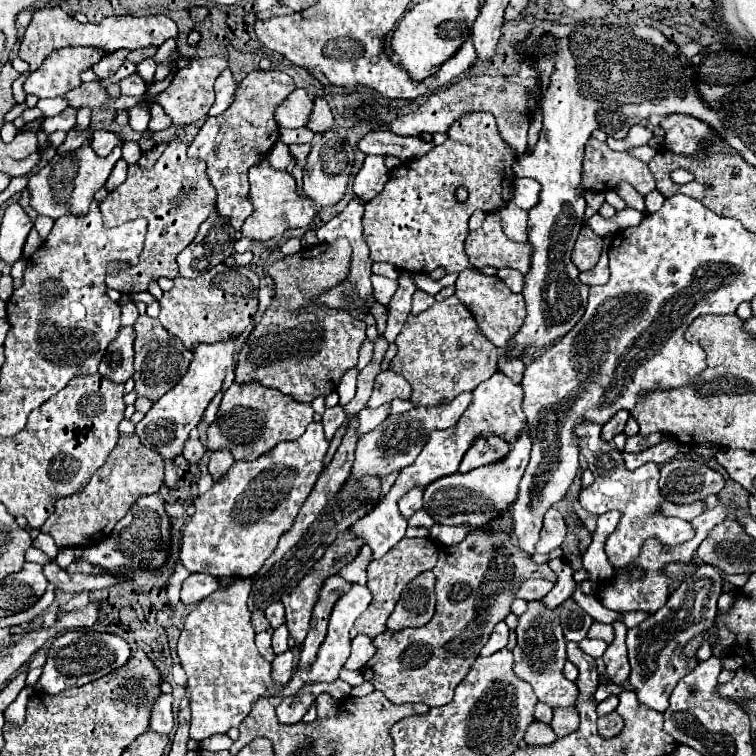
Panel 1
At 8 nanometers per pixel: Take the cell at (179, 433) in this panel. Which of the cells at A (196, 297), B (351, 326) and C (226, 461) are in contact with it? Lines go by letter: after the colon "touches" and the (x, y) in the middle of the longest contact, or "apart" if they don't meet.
A: touches (214, 343)
B: touches (235, 358)
C: apart

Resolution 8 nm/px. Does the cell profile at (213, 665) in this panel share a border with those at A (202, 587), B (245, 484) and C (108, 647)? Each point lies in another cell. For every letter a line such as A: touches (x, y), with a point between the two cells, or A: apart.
A: touches (207, 596)
B: touches (242, 578)
C: apart

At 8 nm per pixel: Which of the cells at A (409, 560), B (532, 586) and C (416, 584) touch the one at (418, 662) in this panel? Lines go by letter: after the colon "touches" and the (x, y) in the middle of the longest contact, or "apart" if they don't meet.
A: touches (437, 558)
B: touches (533, 578)
C: touches (433, 613)

